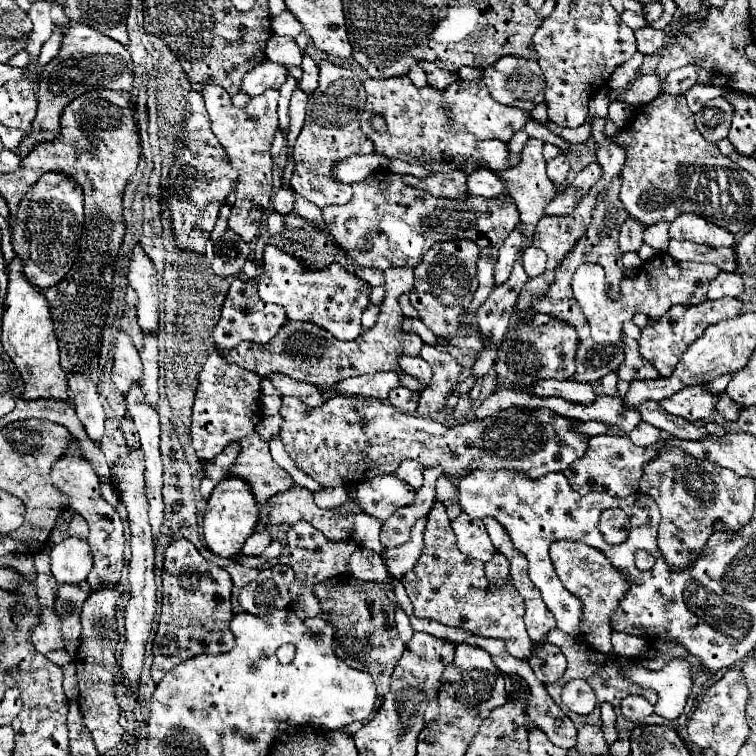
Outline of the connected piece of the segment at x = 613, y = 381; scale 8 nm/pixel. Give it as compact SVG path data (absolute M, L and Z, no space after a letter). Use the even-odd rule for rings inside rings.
M613 372L613 374L607 374L607 376L603 376L601 378L601 384L603 384L603 392L607 394L607 396L615 396L617 394L617 380L619 380L619 376Z

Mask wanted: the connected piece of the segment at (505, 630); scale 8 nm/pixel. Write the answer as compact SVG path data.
M435 502L427 516L425 548L421 558L413 570L401 578L401 582L415 606L417 618L429 618L445 626L463 628L481 638L499 638L507 644L507 652L511 656L521 660L531 658L533 648L523 622L523 598L517 594L513 584L505 586L505 590L491 590L483 572L483 562L467 558L457 548L451 520L447 518L445 506L441 502Z

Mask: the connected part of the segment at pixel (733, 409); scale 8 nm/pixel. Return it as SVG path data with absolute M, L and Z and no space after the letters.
M723 392L721 394L721 398L719 398L719 402L717 402L717 406L715 406L715 410L725 418L725 420L737 420L739 418L739 406L735 404L735 402L731 402L729 398L727 398L727 394Z

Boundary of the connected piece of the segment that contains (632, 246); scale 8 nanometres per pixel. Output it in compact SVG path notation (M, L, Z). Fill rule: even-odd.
M627 218L621 226L621 234L619 234L619 248L623 254L627 252L637 252L643 246L643 226L639 222L635 222L633 218Z

